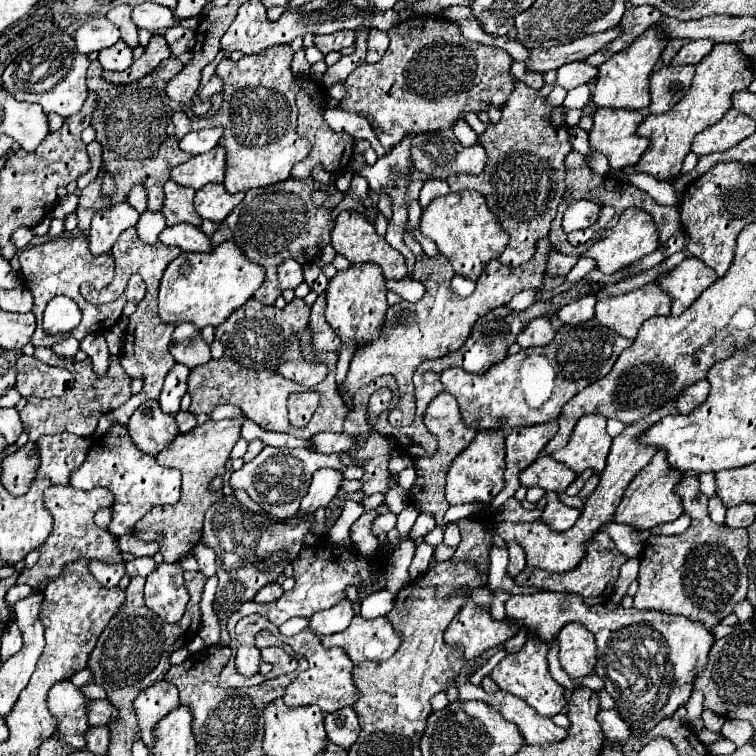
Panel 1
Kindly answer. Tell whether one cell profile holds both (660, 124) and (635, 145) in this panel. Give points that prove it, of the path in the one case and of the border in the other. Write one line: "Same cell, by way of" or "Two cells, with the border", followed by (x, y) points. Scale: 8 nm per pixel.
Two cells, with the border (632, 169), (649, 148), (649, 139), (637, 133), (637, 127), (643, 121), (645, 113)

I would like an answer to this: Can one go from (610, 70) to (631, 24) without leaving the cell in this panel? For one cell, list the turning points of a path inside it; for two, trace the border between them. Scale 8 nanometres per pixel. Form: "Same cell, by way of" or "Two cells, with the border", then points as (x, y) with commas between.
Two cells, with the border (598, 68), (615, 53), (627, 49), (639, 35), (653, 27)

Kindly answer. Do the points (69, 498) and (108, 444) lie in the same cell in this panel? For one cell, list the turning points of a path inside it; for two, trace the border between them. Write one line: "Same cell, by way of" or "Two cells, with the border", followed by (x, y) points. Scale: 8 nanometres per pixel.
Two cells, with the border (70, 484), (75, 489), (78, 490), (95, 488), (96, 486), (101, 486), (105, 489), (108, 489), (114, 495), (114, 503), (112, 508)

